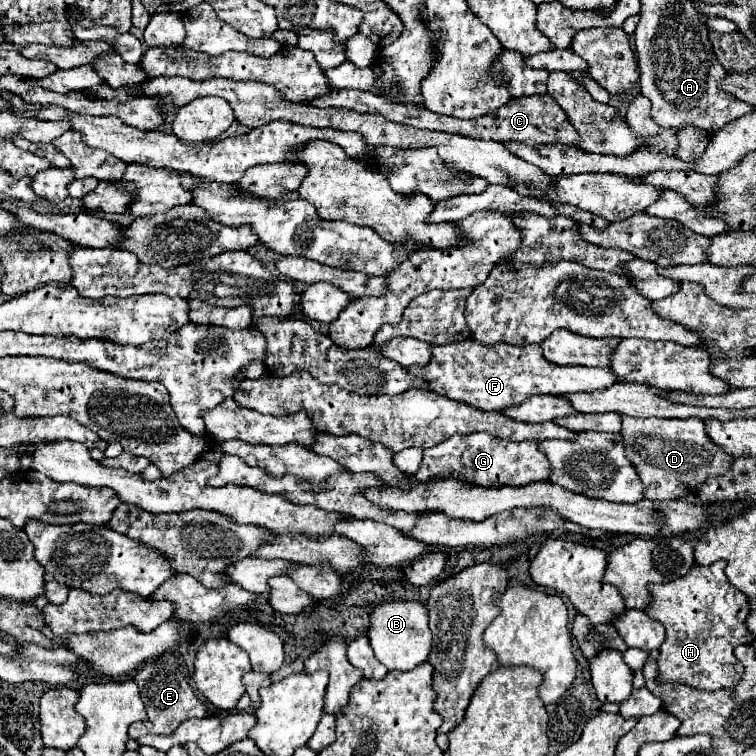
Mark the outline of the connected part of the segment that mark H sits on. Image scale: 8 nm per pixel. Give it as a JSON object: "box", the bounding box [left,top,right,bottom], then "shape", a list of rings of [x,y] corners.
{"box":[645,562,753,690],"shape":[[[713,562],[709,566],[695,564],[689,574],[667,582],[649,586],[651,602],[645,608],[647,616],[665,626],[665,642],[659,646],[659,678],[663,682],[687,684],[697,690],[721,690],[735,686],[743,676],[743,666],[733,650],[739,644],[751,644],[753,636],[745,624],[749,616],[747,596],[729,584],[725,576],[727,562]]]}

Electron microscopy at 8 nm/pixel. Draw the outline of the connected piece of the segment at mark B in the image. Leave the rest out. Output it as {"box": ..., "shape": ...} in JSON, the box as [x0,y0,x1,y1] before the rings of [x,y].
{"box":[367,600,431,672],"shape":[[[393,600],[393,602],[379,604],[373,610],[367,634],[369,634],[369,640],[375,650],[377,660],[383,662],[389,670],[407,672],[429,658],[431,630],[427,624],[427,608],[421,602]]]}

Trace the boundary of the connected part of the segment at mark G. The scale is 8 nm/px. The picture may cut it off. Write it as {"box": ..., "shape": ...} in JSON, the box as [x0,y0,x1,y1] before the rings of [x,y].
{"box":[415,434,549,486],"shape":[[[455,434],[453,438],[423,450],[421,468],[415,474],[417,480],[449,476],[461,476],[479,486],[525,486],[529,482],[549,478],[549,460],[533,440],[509,442],[503,438],[493,438],[493,434]]]}

